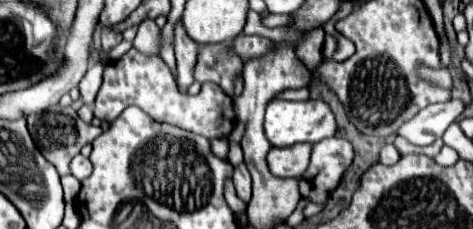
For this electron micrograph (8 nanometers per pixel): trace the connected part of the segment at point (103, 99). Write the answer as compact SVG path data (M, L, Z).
M135 48L121 56L121 60L107 64L101 90L95 98L95 116L99 120L113 122L127 106L139 106L157 122L167 122L177 128L201 134L209 140L229 136L235 124L233 98L227 96L219 84L205 82L197 96L185 96L175 88L171 70L157 56L143 56Z

